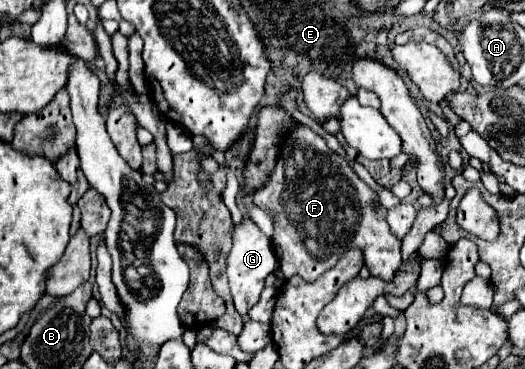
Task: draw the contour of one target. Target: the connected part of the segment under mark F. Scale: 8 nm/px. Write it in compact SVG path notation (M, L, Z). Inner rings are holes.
M297 125L289 141L285 141L285 147L281 151L281 159L277 161L275 171L271 173L269 181L265 183L263 191L255 193L253 203L263 209L273 219L273 251L279 261L279 269L285 275L285 279L291 279L299 275L301 279L313 283L317 277L321 277L325 271L329 271L349 247L357 247L363 251L363 263L371 271L371 275L393 281L397 271L403 265L403 259L399 255L401 251L401 239L395 237L395 233L387 225L387 211L381 209L379 197L375 191L363 183L357 173L349 167L349 163L333 153L325 139L317 133L313 133L305 125Z

